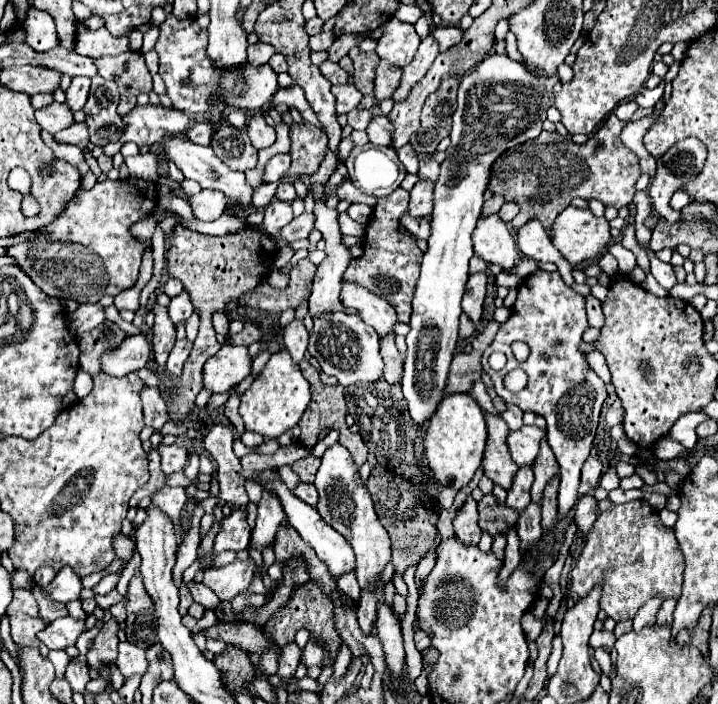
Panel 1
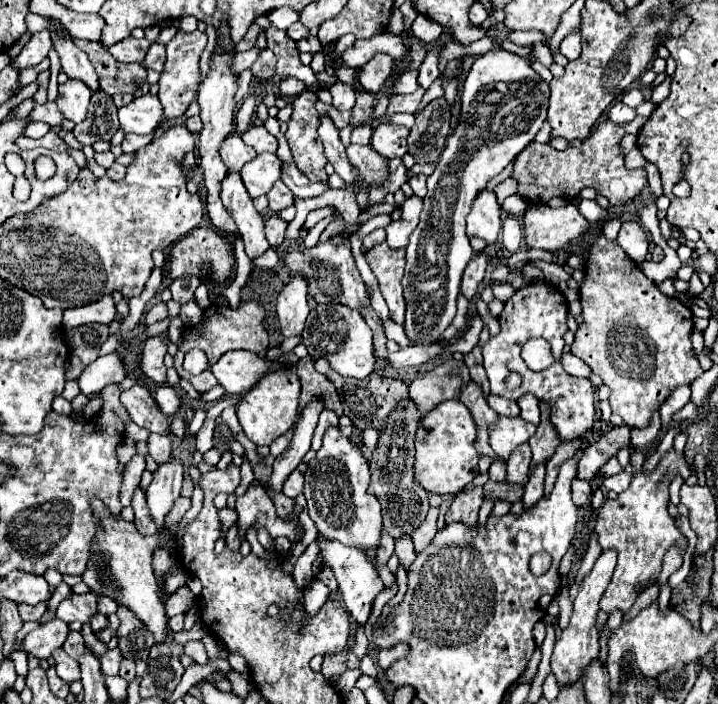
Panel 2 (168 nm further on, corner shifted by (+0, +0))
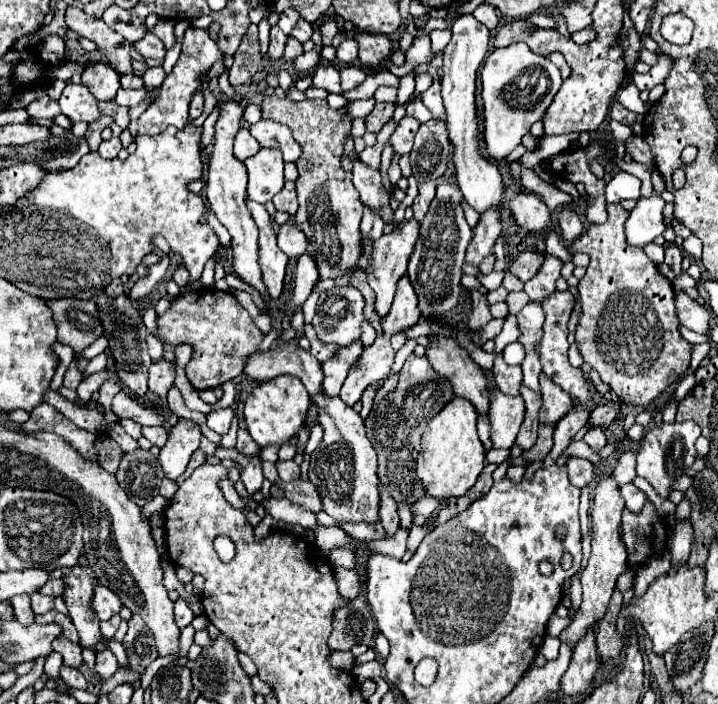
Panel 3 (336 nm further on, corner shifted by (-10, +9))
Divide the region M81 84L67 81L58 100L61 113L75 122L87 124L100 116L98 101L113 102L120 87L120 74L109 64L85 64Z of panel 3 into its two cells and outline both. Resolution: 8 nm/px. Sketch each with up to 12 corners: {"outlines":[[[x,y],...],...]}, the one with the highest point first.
{"outlines":[[[85,64],[81,73],[92,95],[113,102],[120,74],[109,64]],[[67,81],[61,113],[87,124],[100,116],[98,100],[85,84]]]}

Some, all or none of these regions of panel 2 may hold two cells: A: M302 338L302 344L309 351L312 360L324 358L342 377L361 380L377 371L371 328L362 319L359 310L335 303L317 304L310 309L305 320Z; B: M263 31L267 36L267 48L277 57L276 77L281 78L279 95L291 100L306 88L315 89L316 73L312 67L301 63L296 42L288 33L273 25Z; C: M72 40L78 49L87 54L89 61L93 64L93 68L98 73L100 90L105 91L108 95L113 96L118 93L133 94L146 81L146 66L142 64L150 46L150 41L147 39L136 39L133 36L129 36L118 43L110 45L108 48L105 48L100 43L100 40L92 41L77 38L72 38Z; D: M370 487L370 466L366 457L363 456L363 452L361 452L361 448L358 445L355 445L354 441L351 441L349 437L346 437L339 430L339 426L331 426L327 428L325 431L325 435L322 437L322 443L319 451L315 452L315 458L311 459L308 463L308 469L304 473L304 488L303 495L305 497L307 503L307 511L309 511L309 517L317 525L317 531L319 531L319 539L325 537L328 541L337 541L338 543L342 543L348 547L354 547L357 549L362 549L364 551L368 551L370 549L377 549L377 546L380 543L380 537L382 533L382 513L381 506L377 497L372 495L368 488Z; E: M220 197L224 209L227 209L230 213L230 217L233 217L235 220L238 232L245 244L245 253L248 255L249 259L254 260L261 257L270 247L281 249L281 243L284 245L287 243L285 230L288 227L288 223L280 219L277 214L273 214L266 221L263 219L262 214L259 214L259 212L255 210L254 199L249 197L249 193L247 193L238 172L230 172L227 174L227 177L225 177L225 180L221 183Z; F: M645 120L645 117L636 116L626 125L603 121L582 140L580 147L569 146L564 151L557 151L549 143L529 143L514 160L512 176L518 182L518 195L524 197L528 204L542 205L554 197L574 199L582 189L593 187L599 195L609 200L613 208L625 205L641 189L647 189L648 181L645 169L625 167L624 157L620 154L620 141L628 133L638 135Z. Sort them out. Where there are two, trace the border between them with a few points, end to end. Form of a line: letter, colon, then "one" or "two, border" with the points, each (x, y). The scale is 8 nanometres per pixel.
A: one
B: two, border (281, 79), (290, 75), (299, 79), (306, 87)
C: two, border (108, 48), (107, 50), (111, 55), (120, 62), (139, 62), (141, 64)
D: one
E: two, border (265, 221), (263, 230), (266, 240), (271, 246)
F: one

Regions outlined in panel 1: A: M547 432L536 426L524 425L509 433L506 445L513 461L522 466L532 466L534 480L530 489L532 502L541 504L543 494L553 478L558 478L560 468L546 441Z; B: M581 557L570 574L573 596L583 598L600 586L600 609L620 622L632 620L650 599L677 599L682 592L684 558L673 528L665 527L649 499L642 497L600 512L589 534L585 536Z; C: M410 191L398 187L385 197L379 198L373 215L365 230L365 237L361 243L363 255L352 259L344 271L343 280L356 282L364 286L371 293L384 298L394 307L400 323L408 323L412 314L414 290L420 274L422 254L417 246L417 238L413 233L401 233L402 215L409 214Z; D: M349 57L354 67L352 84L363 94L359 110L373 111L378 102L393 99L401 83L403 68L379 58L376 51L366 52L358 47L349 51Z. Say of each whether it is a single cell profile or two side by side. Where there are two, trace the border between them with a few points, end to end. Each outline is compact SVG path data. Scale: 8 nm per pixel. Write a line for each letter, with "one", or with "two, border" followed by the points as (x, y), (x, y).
A: two, border (545, 438), (540, 441), (539, 451), (532, 465)
B: one
C: one
D: two, border (381, 59), (376, 64), (373, 77), (373, 95), (377, 102)

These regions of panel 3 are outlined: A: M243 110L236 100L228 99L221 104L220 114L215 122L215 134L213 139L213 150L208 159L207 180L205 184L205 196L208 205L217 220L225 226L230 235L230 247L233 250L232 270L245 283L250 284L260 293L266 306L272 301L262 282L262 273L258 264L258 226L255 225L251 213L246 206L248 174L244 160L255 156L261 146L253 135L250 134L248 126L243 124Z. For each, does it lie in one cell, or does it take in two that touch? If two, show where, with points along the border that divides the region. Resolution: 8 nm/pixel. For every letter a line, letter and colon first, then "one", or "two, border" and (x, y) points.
A: two, border (243, 124), (234, 136), (232, 148), (232, 153), (243, 161)

